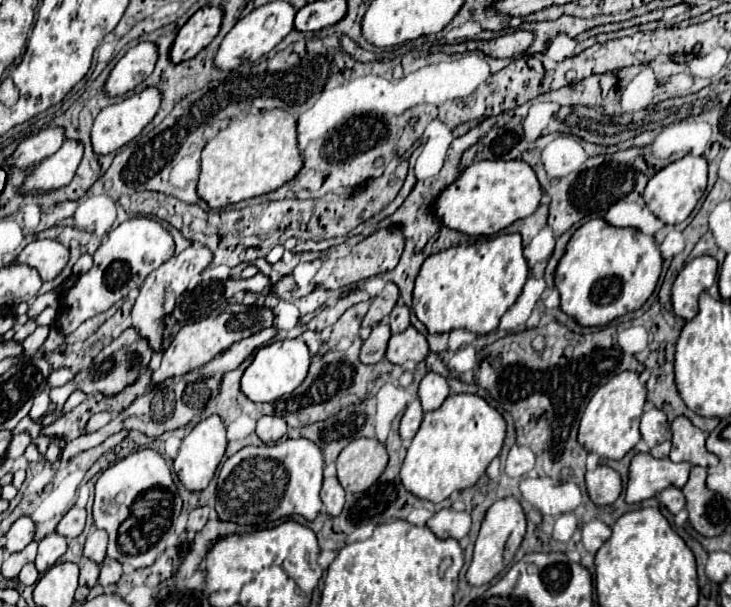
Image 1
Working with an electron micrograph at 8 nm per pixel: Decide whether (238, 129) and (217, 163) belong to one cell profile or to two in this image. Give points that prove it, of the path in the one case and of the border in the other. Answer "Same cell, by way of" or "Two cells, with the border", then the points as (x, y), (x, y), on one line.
Same cell, by way of (235, 149)

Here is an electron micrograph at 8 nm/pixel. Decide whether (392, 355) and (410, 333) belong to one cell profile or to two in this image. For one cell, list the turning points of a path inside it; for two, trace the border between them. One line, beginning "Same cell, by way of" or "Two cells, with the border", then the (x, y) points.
Same cell, by way of (397, 357)

